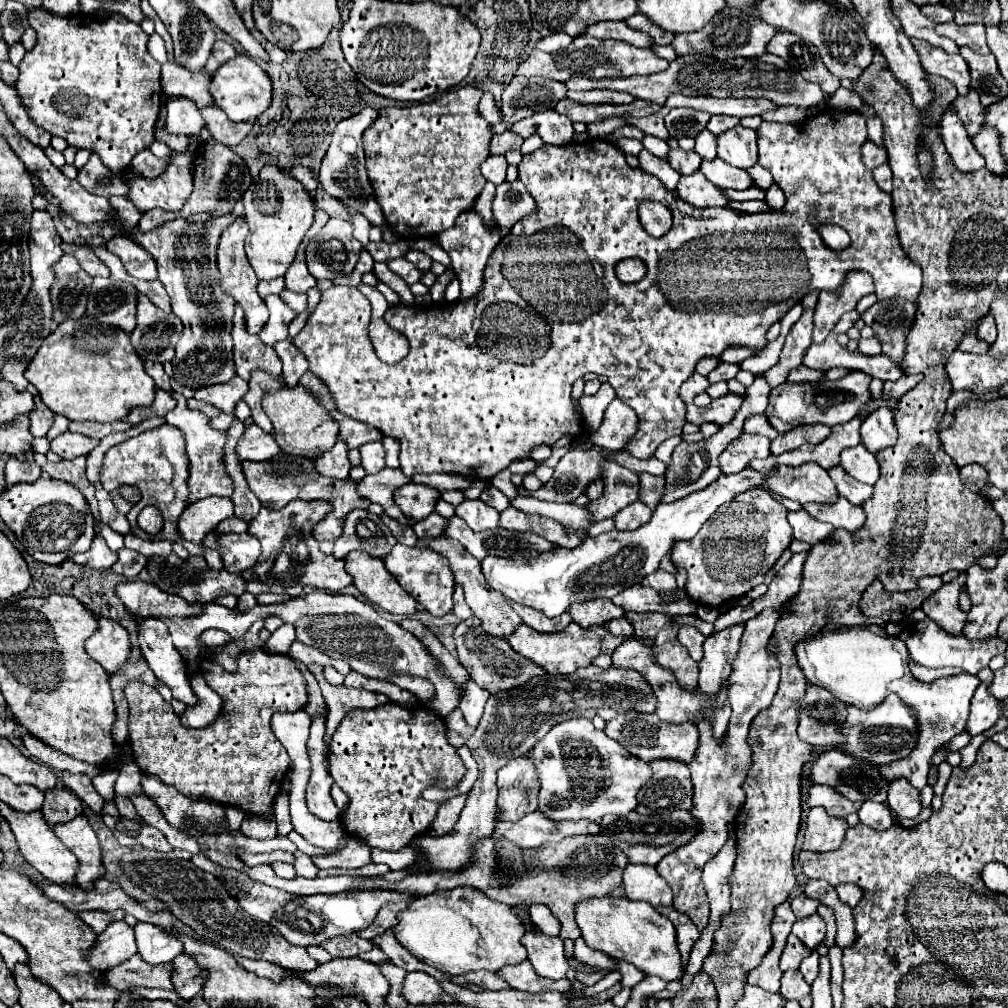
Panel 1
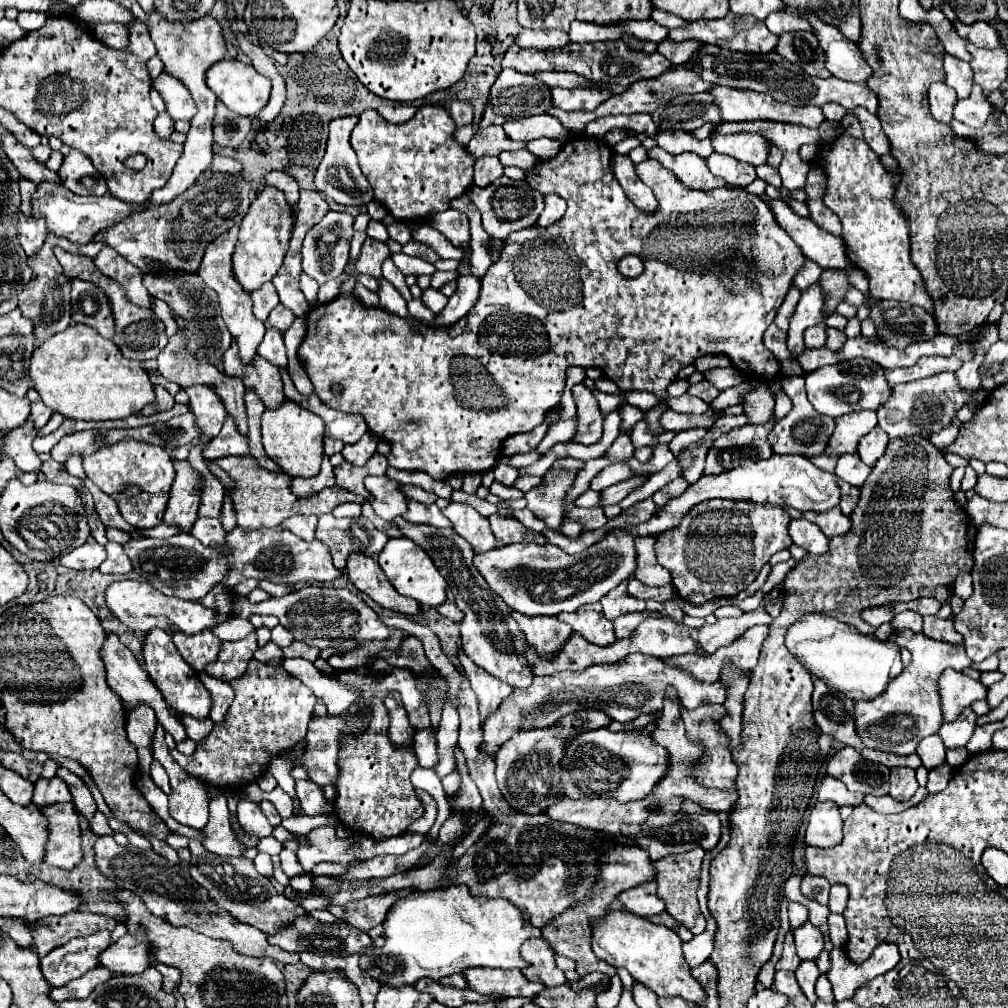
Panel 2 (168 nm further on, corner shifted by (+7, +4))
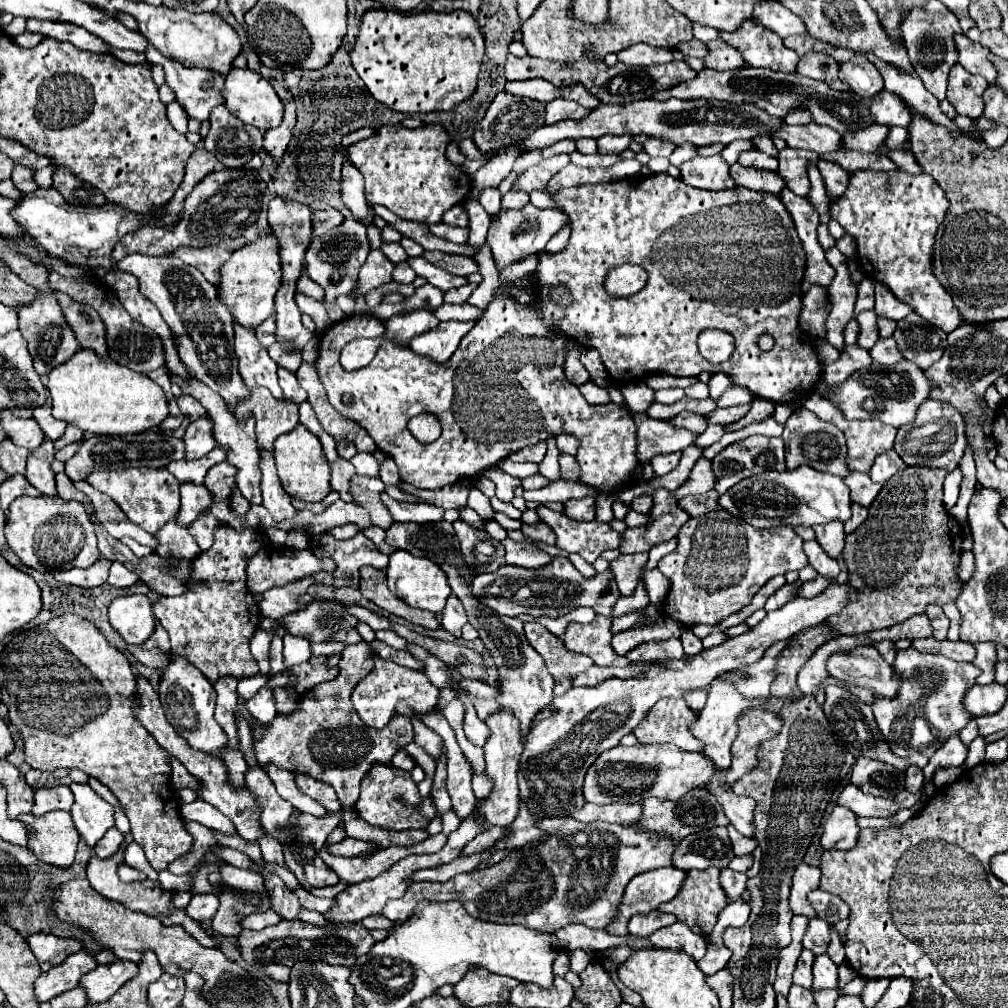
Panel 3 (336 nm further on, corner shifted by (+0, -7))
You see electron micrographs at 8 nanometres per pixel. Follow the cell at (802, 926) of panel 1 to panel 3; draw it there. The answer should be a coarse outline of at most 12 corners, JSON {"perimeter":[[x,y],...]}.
{"perimeter":[[828,953],[814,957],[814,989],[838,983],[836,963]]}

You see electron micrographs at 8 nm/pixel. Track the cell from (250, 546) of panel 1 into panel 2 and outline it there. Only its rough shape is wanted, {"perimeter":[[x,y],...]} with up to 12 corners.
{"perimeter":[[197,518],[191,534],[205,546],[223,548],[227,532],[217,518]]}

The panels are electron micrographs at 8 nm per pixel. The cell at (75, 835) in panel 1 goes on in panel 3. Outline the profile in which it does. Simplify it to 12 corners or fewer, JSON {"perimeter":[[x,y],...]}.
{"perimeter":[[68,811],[18,819],[34,831],[28,849],[60,869],[80,839]]}

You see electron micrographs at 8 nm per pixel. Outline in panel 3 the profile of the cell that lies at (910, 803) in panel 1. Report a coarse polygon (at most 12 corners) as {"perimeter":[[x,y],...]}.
{"perimeter":[[916,765],[906,769],[904,789],[922,791],[924,773]]}

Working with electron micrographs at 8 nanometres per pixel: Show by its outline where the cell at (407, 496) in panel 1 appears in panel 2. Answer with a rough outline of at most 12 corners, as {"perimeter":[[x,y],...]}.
{"perimeter":[[367,476],[365,488],[379,518],[393,520],[407,510],[395,480]]}

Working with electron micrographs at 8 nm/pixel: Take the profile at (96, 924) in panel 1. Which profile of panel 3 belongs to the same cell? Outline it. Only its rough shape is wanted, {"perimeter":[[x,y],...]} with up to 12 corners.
{"perimeter":[[36,933],[26,939],[42,971],[62,963],[82,941]]}

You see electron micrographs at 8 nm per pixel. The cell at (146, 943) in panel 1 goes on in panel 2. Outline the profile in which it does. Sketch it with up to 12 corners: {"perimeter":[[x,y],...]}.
{"perimeter":[[125,934],[99,956],[113,974],[143,972],[145,944]]}

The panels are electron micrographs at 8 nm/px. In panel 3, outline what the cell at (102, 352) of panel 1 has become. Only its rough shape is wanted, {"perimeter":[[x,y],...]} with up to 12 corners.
{"perimeter":[[78,349],[50,371],[52,415],[88,435],[168,415],[162,387]]}

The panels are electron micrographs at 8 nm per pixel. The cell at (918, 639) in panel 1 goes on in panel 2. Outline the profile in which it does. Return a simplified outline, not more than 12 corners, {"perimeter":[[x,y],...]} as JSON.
{"perimeter":[[911,630],[889,640],[911,664],[855,704],[869,748],[909,756],[943,724],[941,672],[967,668],[961,644]]}

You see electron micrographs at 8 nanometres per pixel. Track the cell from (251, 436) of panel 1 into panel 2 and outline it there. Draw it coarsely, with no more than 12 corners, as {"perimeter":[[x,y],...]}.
{"perimeter":[[233,420],[223,424],[203,448],[205,460],[241,456],[247,438],[237,432]]}

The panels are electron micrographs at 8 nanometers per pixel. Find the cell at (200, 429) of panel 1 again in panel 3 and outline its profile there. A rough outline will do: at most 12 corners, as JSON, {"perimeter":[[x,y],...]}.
{"perimeter":[[170,519],[158,533],[162,557],[194,559],[201,551],[188,527]]}

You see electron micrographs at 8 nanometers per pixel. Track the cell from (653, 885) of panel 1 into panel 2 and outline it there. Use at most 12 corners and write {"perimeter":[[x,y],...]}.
{"perimeter":[[641,884],[619,894],[625,910],[653,916],[665,910],[657,884]]}

